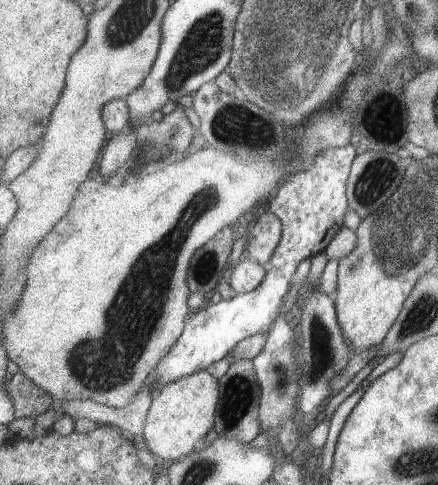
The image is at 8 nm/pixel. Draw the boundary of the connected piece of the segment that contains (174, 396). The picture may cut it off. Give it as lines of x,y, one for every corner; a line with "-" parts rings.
201,371
184,376
167,384
153,400
145,422
146,446
160,461
177,462
187,458
191,452
212,437
216,428
216,412
220,403
220,380
209,372

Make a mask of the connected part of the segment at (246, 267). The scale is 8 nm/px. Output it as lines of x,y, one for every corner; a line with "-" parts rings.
243,256
234,264
230,275
230,285
239,295
255,290
267,276
269,264
261,264
254,258

